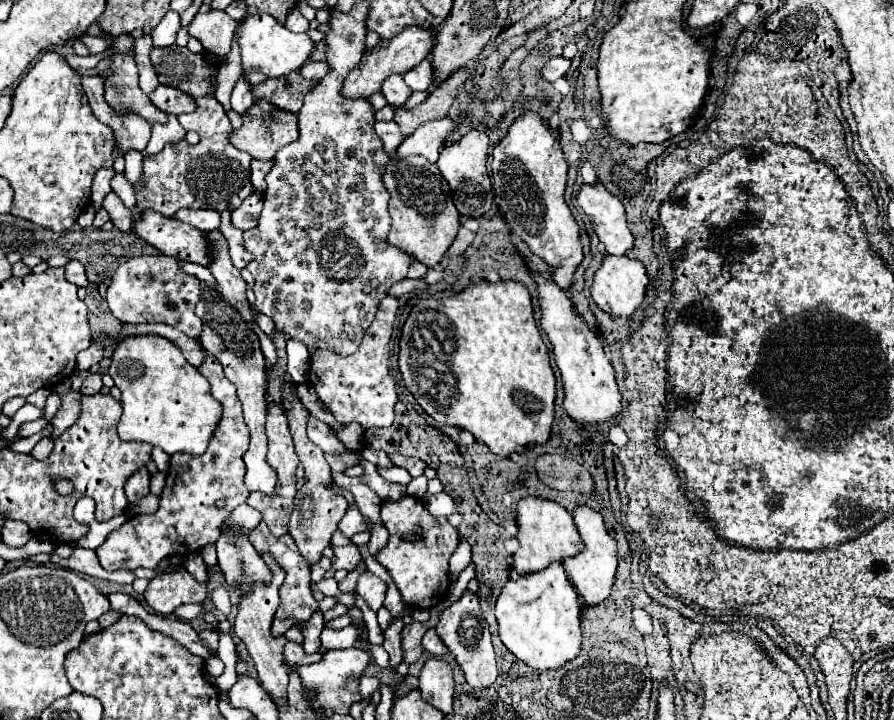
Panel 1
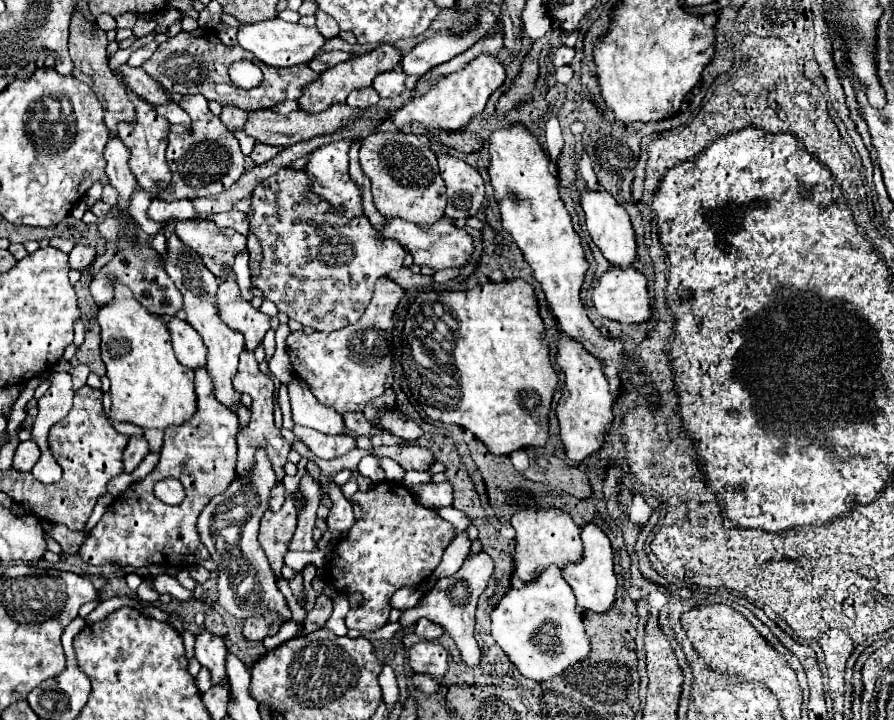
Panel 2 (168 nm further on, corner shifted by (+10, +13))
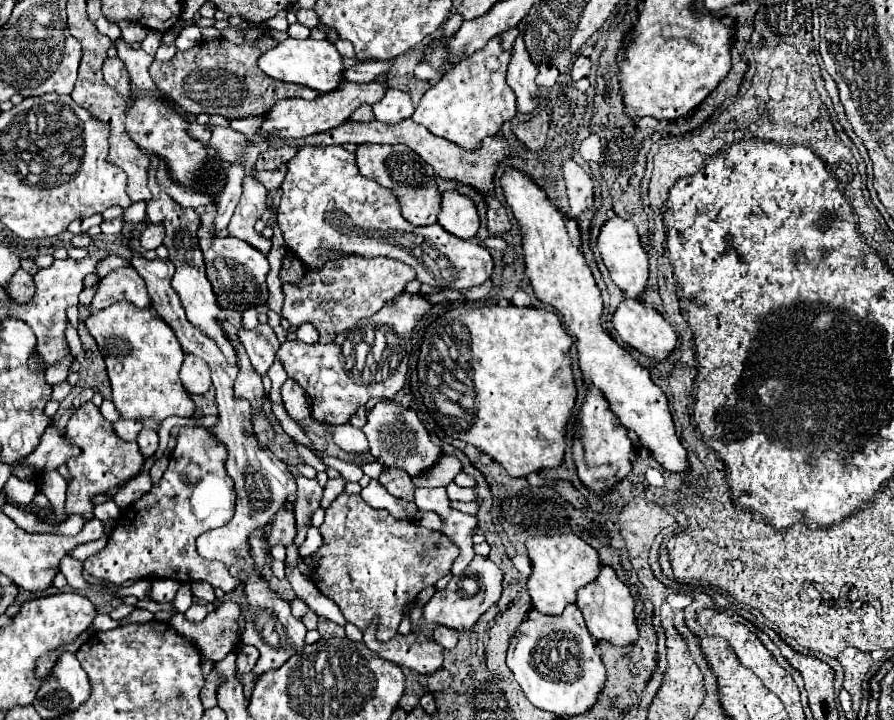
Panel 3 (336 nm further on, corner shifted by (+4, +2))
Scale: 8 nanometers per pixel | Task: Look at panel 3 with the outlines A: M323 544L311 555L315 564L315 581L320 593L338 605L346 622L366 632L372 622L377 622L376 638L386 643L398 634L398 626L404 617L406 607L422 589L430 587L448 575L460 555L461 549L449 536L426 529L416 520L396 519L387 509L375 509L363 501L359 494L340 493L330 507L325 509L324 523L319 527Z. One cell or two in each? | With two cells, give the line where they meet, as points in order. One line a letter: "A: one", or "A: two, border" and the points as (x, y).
A: one

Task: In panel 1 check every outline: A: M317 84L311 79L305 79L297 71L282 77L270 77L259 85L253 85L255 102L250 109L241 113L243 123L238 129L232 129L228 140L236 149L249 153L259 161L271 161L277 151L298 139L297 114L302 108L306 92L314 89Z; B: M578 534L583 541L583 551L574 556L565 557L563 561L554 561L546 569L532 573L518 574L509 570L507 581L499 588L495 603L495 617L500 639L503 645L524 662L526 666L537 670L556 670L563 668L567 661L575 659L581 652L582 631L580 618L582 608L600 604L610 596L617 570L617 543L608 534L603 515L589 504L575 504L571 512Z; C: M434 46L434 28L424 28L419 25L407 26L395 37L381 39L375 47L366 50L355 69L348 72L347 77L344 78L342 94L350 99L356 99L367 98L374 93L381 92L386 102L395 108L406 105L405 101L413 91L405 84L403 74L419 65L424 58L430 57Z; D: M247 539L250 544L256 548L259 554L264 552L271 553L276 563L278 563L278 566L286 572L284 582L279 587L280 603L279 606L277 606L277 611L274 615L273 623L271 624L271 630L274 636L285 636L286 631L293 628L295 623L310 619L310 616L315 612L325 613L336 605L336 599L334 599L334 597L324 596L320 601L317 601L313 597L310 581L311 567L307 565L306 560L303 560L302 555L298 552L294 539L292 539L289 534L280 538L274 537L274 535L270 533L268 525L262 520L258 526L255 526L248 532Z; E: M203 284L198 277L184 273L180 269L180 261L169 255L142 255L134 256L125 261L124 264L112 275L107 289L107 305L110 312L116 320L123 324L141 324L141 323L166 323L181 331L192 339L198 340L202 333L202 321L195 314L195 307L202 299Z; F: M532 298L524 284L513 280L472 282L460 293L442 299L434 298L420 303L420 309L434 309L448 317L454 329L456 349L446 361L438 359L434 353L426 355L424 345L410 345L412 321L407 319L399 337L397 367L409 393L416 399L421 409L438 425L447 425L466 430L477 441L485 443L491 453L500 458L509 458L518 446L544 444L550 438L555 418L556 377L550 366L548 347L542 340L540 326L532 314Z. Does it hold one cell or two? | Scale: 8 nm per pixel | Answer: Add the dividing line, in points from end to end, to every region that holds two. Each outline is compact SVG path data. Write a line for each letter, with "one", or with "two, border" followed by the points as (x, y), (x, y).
A: two, border (255, 100), (265, 97), (277, 106), (296, 114)
B: two, border (561, 562), (567, 579), (585, 605)
C: two, border (402, 75), (390, 74), (381, 83), (381, 91)
D: one
E: one
F: one

